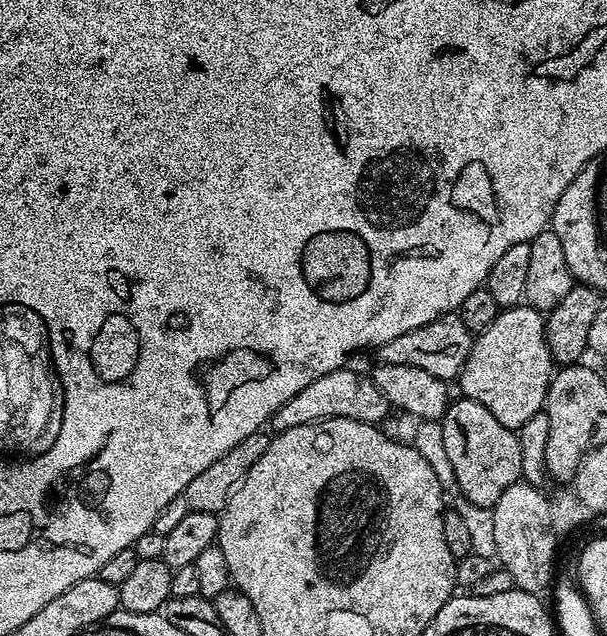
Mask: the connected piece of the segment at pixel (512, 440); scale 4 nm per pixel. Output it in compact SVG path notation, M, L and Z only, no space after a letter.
M466 397L448 402L441 420L445 437L445 453L453 465L455 487L466 502L478 507L493 508L505 489L520 482L521 445L516 432L511 431L485 405Z

